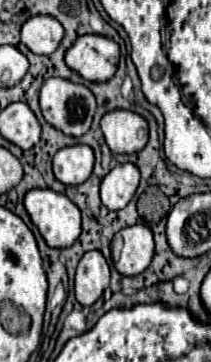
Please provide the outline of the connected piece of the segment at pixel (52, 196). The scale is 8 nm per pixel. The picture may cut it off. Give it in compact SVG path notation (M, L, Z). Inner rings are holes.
M30 189L24 207L48 247L70 247L80 235L80 209L66 195L52 189Z

